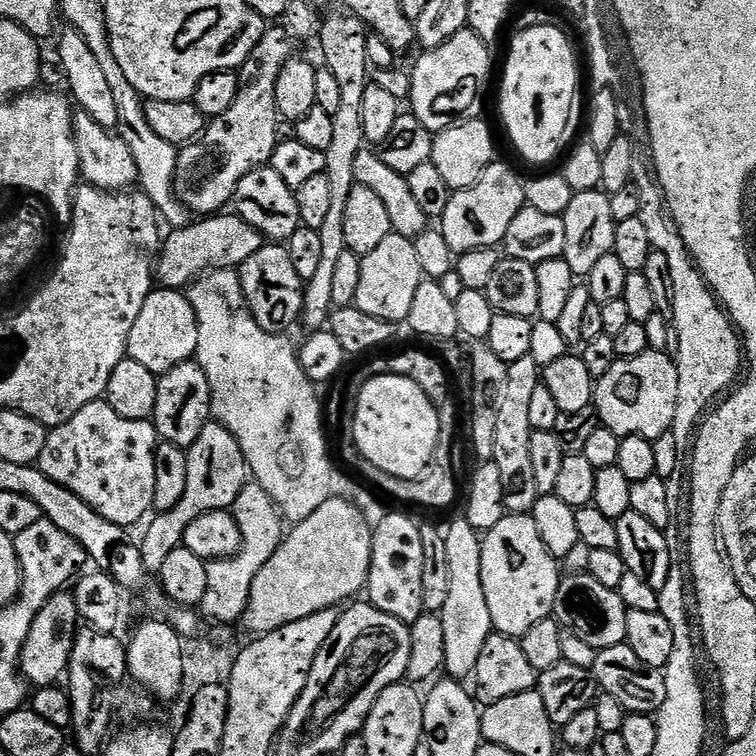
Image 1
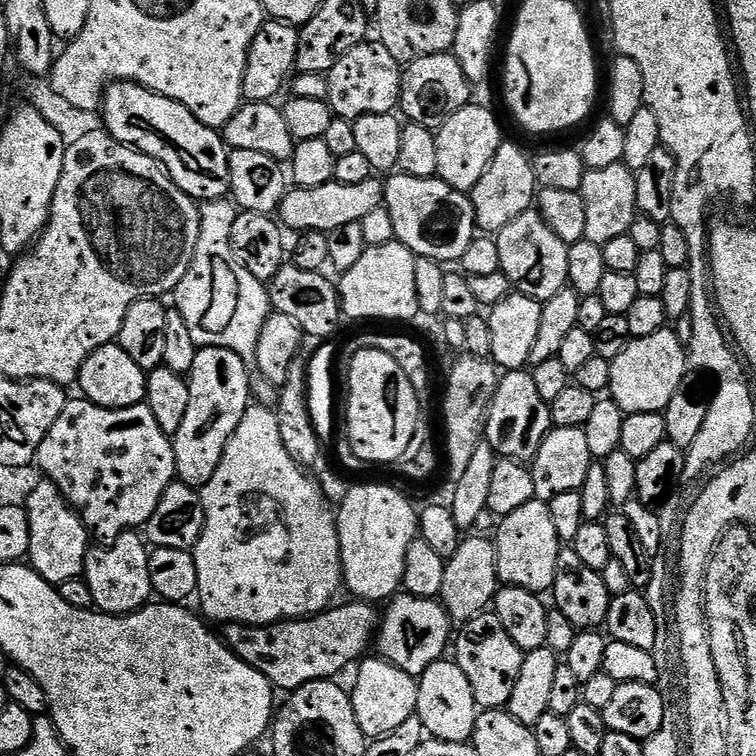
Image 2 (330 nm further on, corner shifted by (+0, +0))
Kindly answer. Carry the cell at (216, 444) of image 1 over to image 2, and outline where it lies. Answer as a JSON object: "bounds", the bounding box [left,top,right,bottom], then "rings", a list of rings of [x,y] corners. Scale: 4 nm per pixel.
{"bounds":[172,348,254,490],"rings":[[[202,348],[197,351],[194,366],[186,374],[190,406],[172,440],[179,483],[199,490],[214,478],[214,472],[224,457],[226,442],[230,442],[234,430],[238,430],[238,422],[242,422],[242,414],[246,414],[250,407],[254,384],[248,381],[248,368],[249,365],[234,354],[234,350]]]}

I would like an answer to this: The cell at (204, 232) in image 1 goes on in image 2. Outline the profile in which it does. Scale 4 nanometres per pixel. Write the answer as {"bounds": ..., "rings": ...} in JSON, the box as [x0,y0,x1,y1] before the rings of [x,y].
{"bounds":[278,178,383,233],"rings":[[[373,178],[360,183],[359,186],[346,186],[333,182],[313,188],[293,187],[284,195],[284,200],[278,209],[278,216],[283,227],[288,230],[293,228],[293,233],[328,233],[330,230],[338,230],[338,226],[347,226],[350,222],[360,222],[362,218],[366,218],[366,214],[371,214],[372,211],[381,208],[383,203],[383,179]]]}

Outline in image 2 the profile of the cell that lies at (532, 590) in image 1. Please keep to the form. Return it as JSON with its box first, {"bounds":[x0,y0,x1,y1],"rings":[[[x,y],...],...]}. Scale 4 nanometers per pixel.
{"bounds":[494,499,562,594],"rings":[[[537,499],[526,502],[526,506],[503,517],[499,524],[494,543],[498,554],[500,584],[510,588],[525,588],[537,594],[547,593],[556,577],[558,554],[562,547],[547,503]]]}

